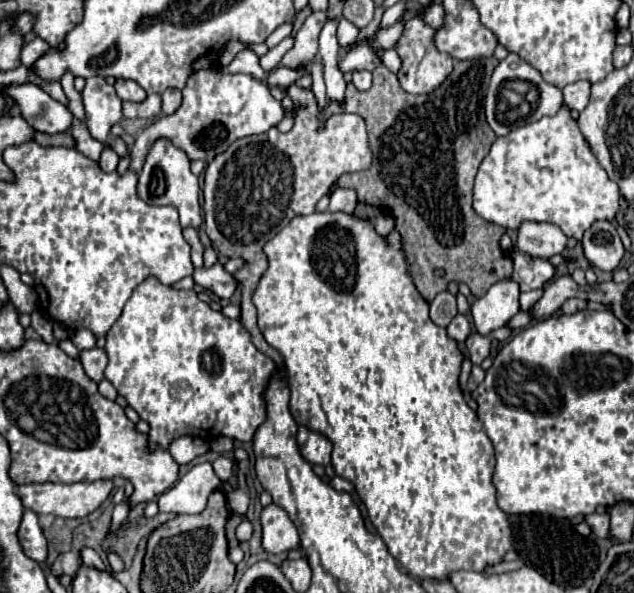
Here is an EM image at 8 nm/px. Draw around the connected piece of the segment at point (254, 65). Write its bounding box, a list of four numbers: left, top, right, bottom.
[219,50,266,81]

